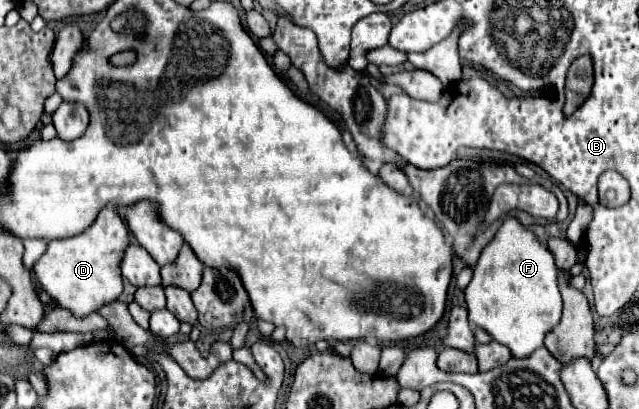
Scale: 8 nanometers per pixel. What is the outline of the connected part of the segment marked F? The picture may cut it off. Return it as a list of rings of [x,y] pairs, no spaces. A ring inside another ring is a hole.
[[[506,217],[494,239],[482,249],[474,277],[464,289],[468,319],[488,331],[494,341],[506,345],[514,357],[530,355],[544,345],[544,335],[562,315],[562,299],[556,281],[552,253],[516,217]]]

